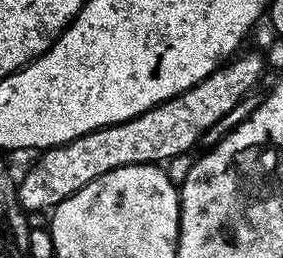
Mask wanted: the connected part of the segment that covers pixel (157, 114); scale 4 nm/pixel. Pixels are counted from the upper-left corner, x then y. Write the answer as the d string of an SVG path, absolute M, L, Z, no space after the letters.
M247 51L228 60L191 89L163 101L157 107L139 113L139 117L131 117L127 121L116 123L110 127L100 127L98 131L87 133L70 143L42 150L38 154L41 156L34 161L33 168L16 184L17 201L21 204L22 211L32 213L32 211L46 210L45 212L48 212L59 206L67 197L71 197L71 193L83 189L83 185L95 181L95 177L103 177L103 173L107 173L111 169L119 169L123 165L160 164L162 161L190 154L197 139L203 138L224 115L231 114L240 105L241 98L260 81L261 74L267 71L266 56L262 52L260 55L257 51Z

